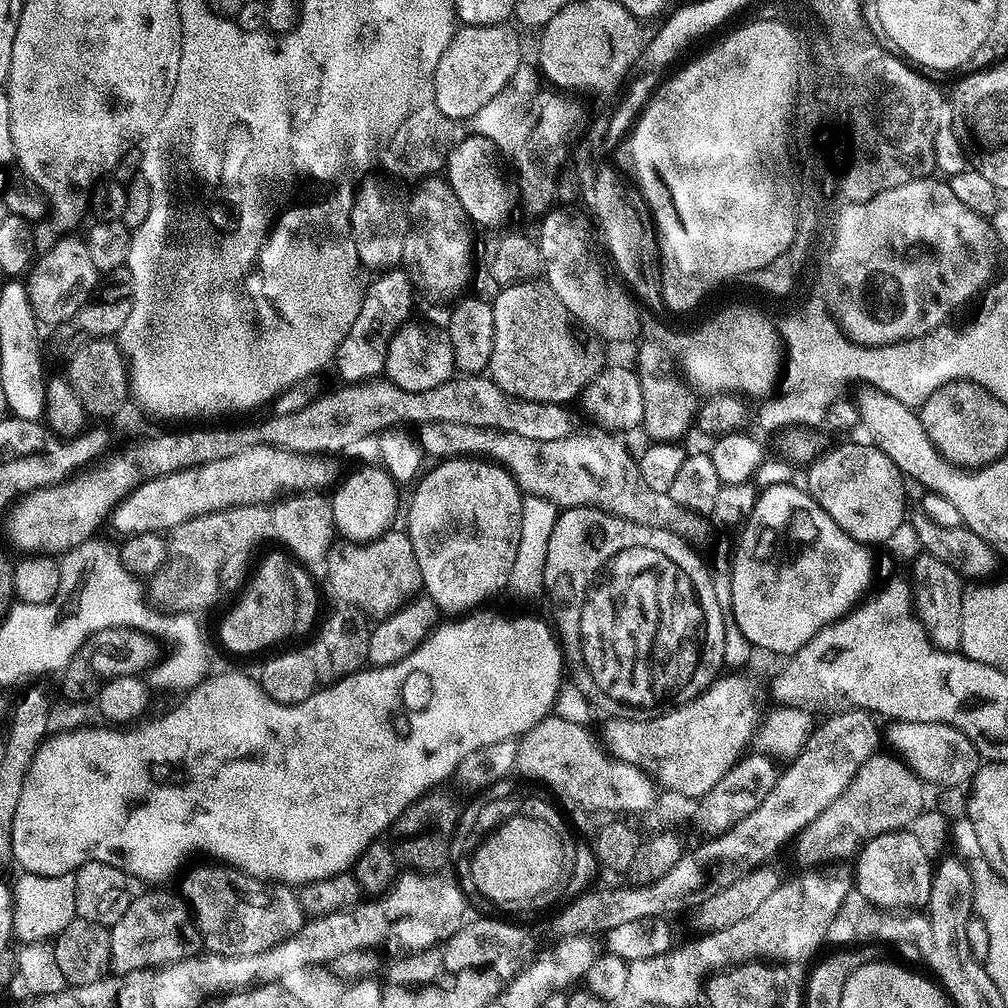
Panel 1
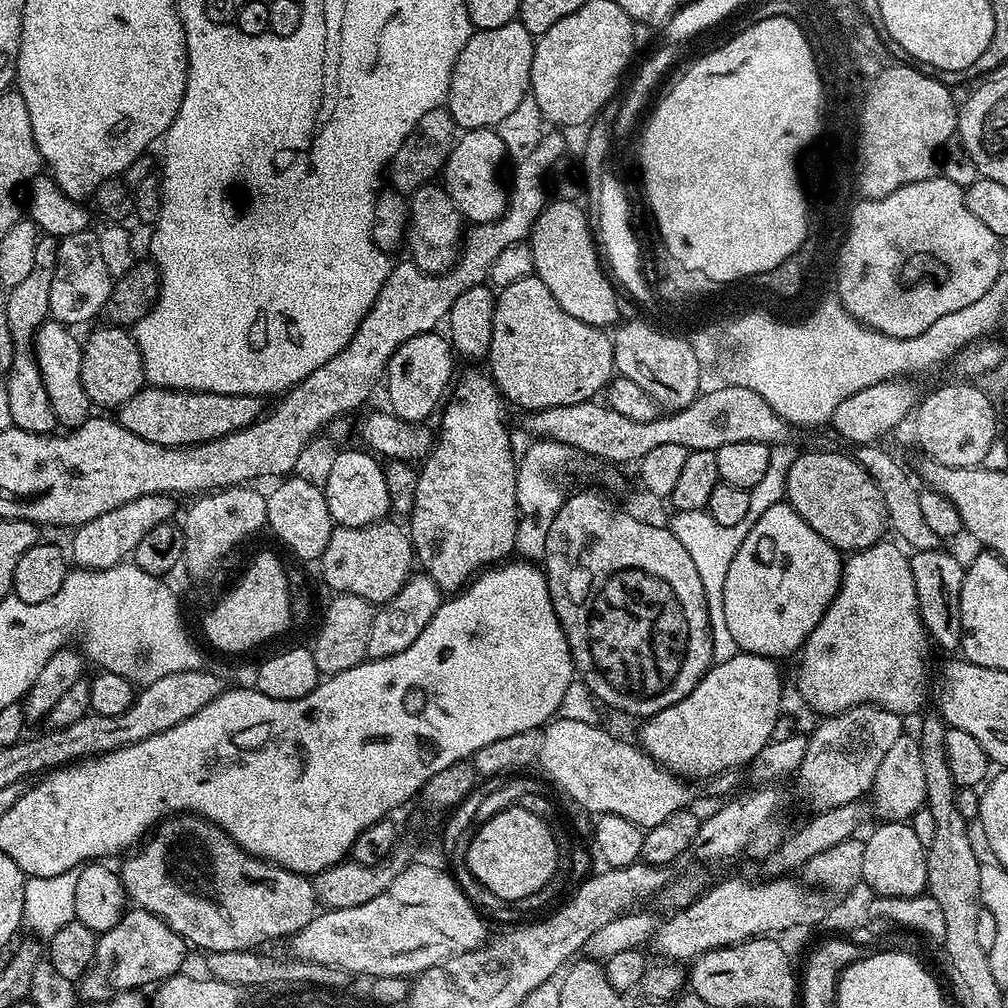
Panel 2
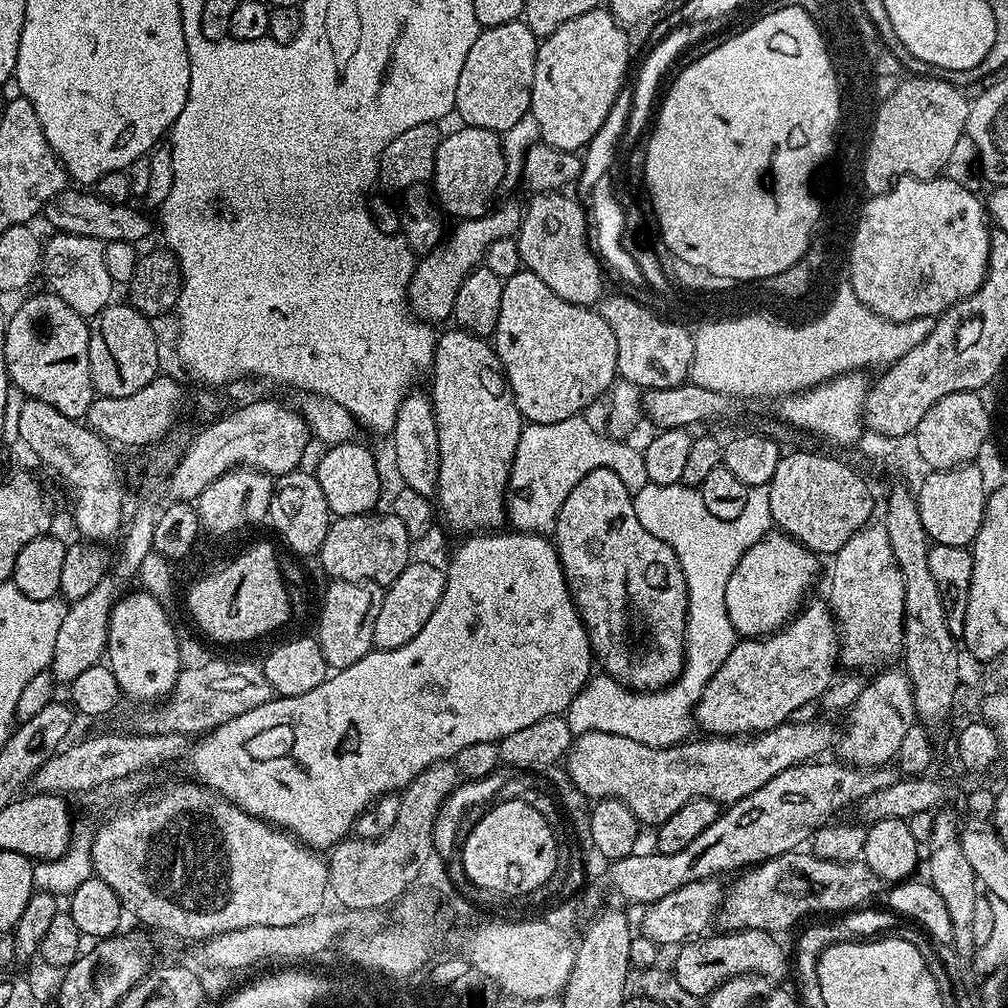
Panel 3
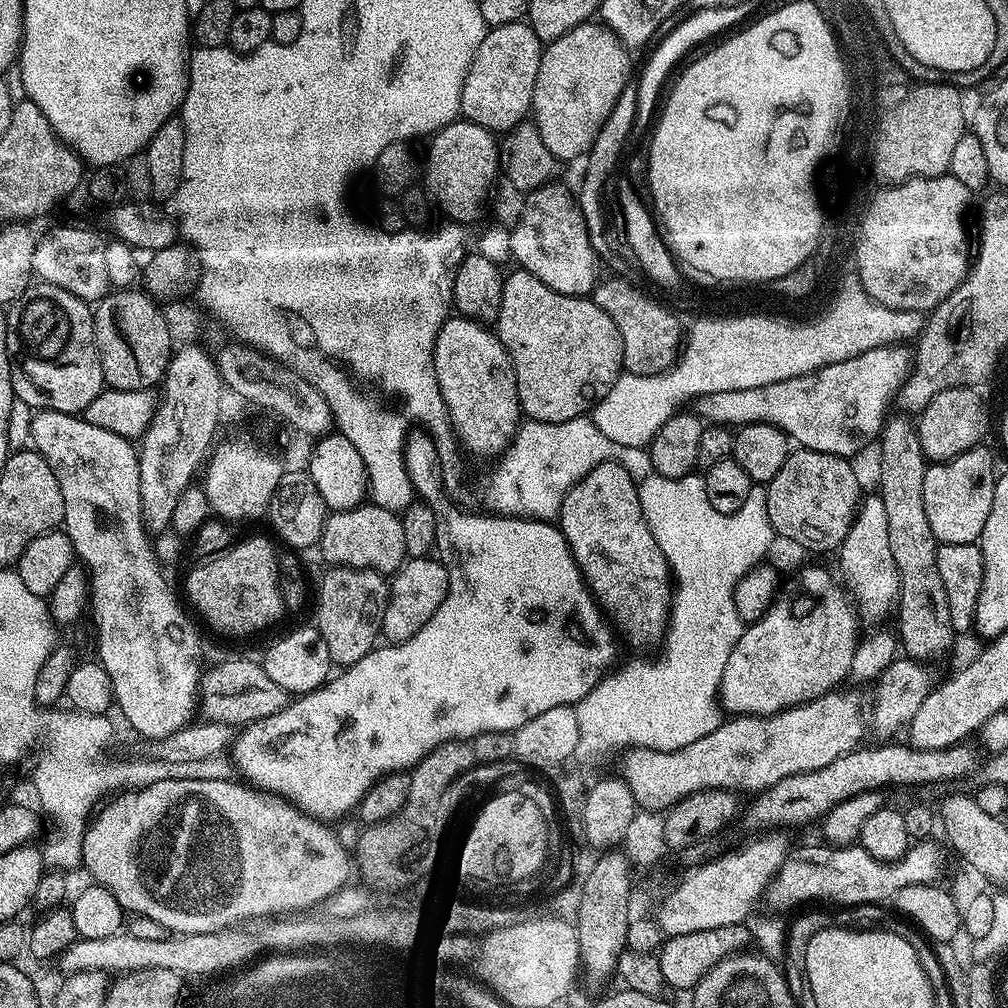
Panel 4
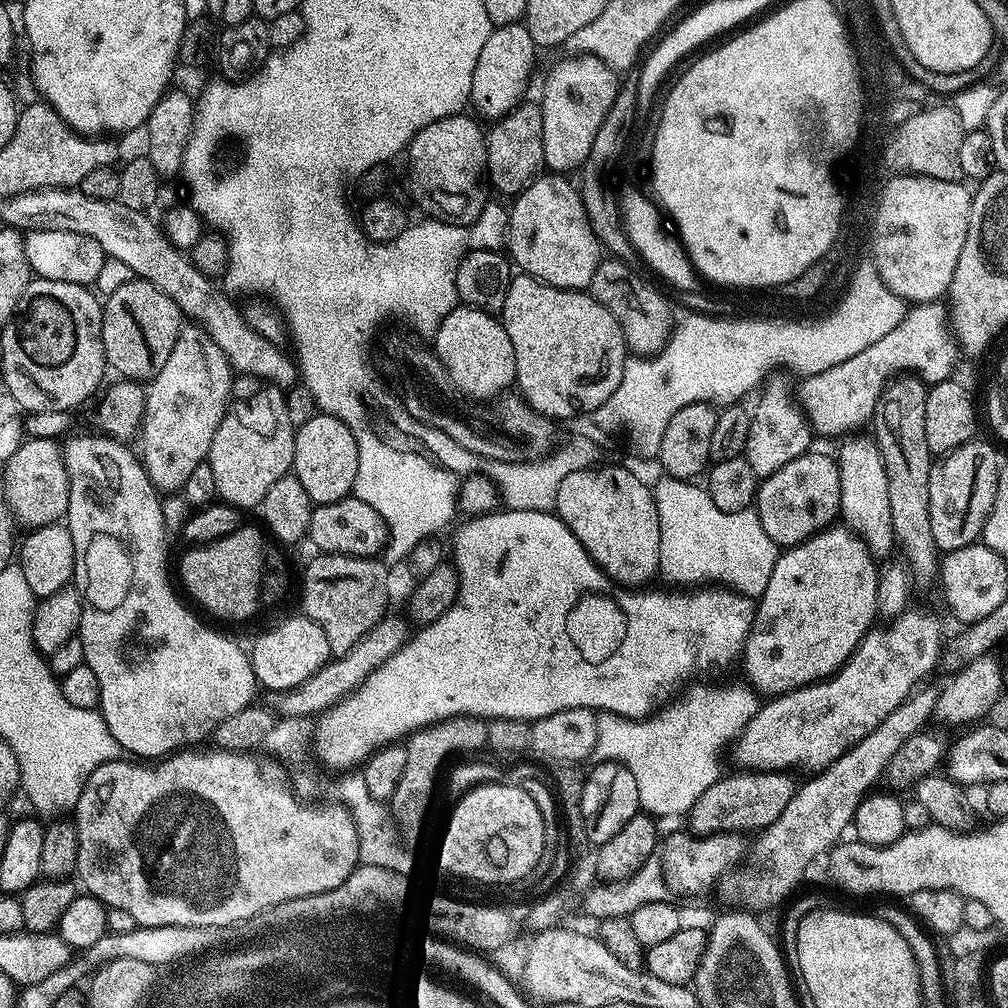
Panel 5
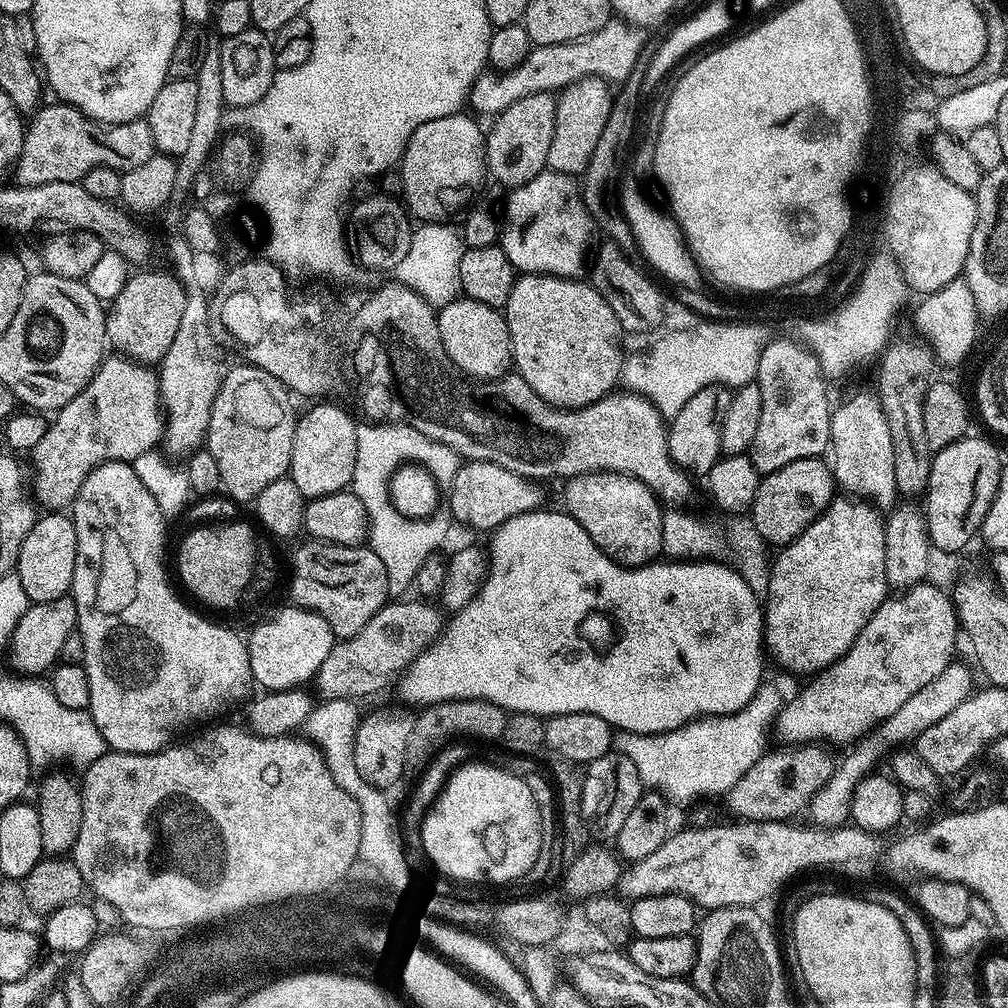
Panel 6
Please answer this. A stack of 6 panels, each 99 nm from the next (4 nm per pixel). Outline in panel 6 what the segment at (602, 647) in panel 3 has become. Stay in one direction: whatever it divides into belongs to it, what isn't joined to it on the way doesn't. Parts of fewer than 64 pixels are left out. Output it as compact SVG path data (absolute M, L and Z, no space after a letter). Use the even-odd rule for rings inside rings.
M583 472L567 477L565 484L563 507L611 560L638 568L653 563L663 553L661 501L637 476L627 476L625 472Z

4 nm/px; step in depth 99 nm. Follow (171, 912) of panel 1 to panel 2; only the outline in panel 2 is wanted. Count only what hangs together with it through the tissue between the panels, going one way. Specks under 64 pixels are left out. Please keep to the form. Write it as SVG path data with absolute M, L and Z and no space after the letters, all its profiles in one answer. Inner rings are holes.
M133 907L131 910L125 911L124 917L109 932L99 933L92 965L78 981L79 995L83 999L85 996L89 1002L109 1000L110 997L117 996L120 992L143 989L145 987L143 984L153 983L152 985L155 985L157 982L163 982L183 969L180 967L183 966L184 955L188 951L190 951L189 945L165 920L144 908Z

